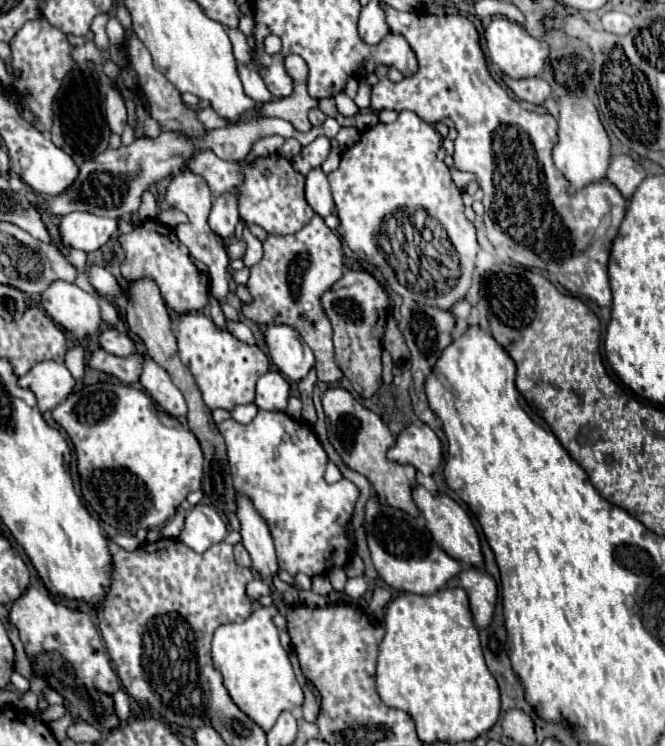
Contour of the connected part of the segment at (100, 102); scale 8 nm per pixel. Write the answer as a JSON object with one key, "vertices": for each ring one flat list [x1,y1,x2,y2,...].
{"vertices":[[74,66,74,70,64,78,62,88,52,102,52,110,54,110,54,124,50,130,52,142,58,148,66,150,66,154,70,154,74,162,78,162,78,166,82,166,86,160,102,154,108,148,110,128,104,116,106,110,104,90,94,70]]}

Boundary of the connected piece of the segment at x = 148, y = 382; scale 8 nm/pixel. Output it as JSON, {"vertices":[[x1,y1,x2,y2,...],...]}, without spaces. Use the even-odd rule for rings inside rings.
{"vertices":[[148,354,142,356,140,384,152,396,152,400,158,402,170,416,180,418,186,414,186,402,182,398,182,392,174,386,168,372,160,364,156,364]]}

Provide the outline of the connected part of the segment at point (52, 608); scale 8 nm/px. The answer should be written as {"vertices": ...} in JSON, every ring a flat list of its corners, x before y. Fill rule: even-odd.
{"vertices":[[28,588,10,608,10,622,18,628,24,650,32,662,40,654,58,652,74,672,74,684,80,688,94,688,106,694,114,694,122,684,110,662,104,640,90,616,78,608,70,608,62,602,54,602,46,588]]}

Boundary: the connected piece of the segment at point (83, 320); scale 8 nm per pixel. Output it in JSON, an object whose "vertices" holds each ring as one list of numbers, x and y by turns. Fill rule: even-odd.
{"vertices":[[54,280,42,294,40,304,48,316,76,340,86,340,100,330,98,300,72,282]]}

